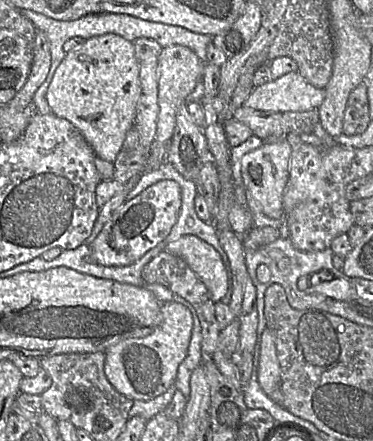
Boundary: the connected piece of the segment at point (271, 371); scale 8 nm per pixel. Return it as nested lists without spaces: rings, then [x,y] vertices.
[[[267,328],[262,335],[258,381],[264,392],[273,401],[282,405],[281,368],[273,336]]]

